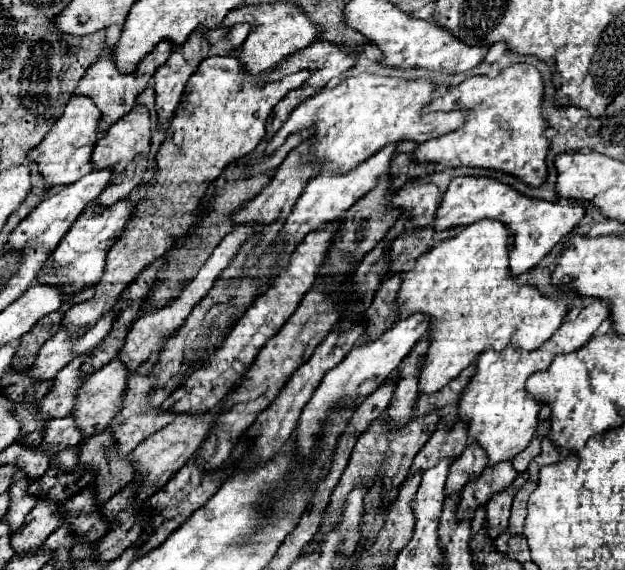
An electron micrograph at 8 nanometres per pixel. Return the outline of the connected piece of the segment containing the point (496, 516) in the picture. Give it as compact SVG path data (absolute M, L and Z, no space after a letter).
M528 471L520 473L502 493L496 493L488 505L486 505L486 511L488 511L488 535L492 539L496 539L506 527L508 527L508 519L510 519L510 505L512 505L512 499L514 499L514 493L528 481Z

